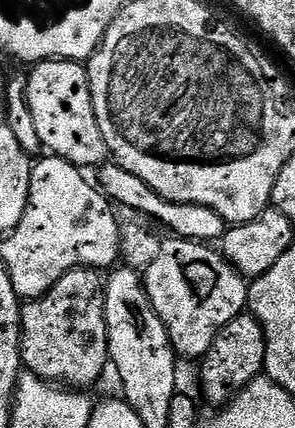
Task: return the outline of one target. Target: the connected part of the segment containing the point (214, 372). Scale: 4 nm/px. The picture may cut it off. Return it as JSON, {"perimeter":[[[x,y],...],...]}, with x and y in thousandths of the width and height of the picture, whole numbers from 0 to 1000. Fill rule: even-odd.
{"perimeter":[[[844,734],[786,743],[786,752],[773,752],[773,762],[746,771],[746,780],[732,780],[719,808],[695,832],[681,834],[678,850],[688,925],[681,932],[698,932],[725,958],[776,946],[871,879],[892,876],[902,855],[902,792],[875,748]]]}

